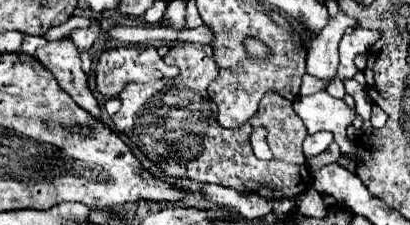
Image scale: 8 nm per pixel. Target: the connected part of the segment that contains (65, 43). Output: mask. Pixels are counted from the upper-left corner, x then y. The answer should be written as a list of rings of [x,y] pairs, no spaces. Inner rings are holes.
[[[69,37],[47,43],[45,47],[35,51],[35,57],[39,59],[39,63],[43,67],[51,69],[51,73],[59,81],[61,89],[65,89],[79,107],[83,107],[87,113],[91,113],[95,119],[101,121],[99,101],[95,99],[93,91],[89,89],[87,75],[81,69],[79,53]]]

